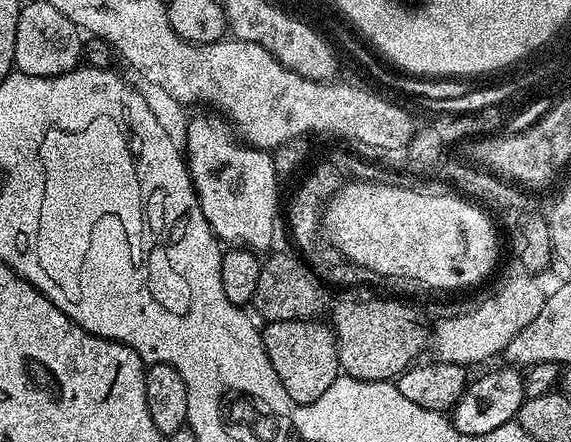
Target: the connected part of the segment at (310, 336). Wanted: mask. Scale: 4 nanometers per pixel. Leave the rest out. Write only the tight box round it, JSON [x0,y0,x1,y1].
[262,318,341,404]

